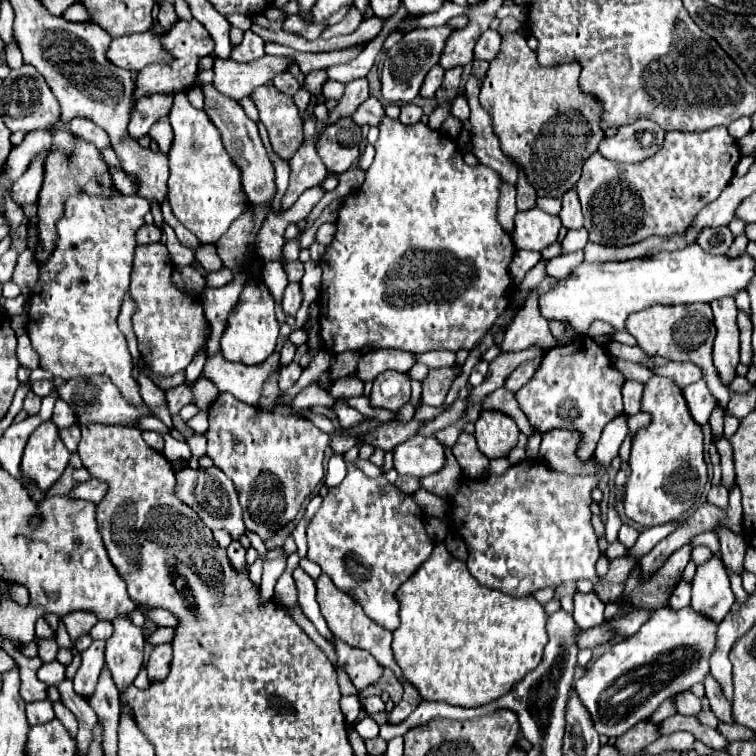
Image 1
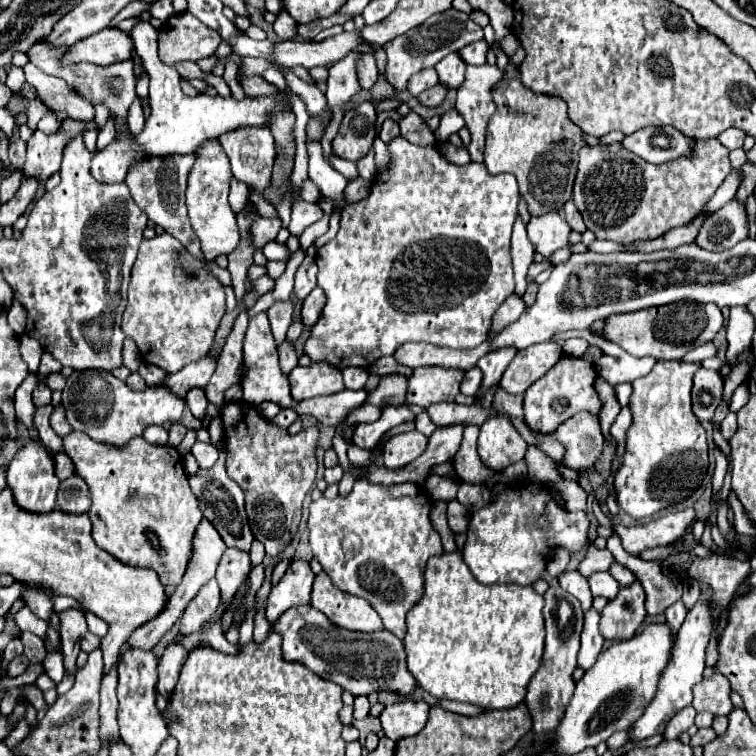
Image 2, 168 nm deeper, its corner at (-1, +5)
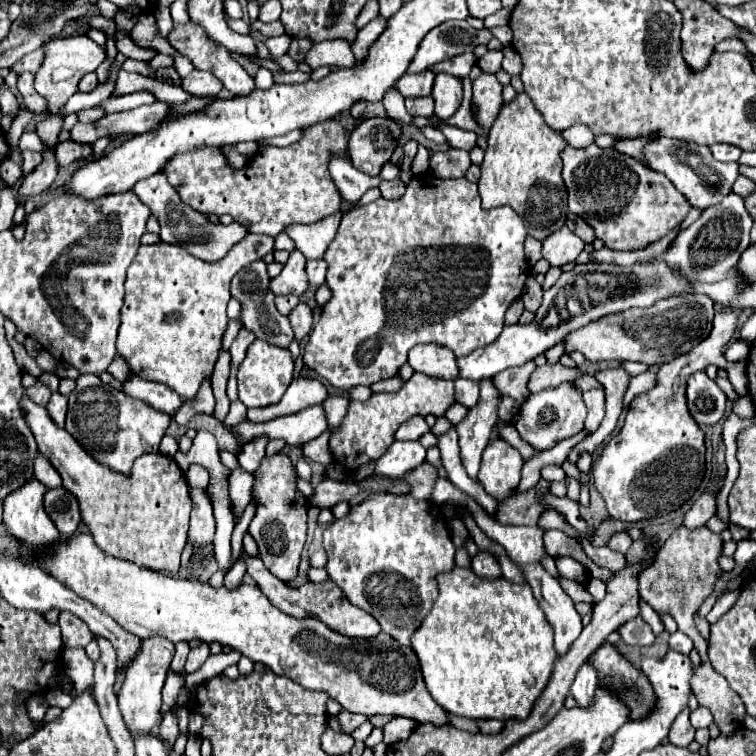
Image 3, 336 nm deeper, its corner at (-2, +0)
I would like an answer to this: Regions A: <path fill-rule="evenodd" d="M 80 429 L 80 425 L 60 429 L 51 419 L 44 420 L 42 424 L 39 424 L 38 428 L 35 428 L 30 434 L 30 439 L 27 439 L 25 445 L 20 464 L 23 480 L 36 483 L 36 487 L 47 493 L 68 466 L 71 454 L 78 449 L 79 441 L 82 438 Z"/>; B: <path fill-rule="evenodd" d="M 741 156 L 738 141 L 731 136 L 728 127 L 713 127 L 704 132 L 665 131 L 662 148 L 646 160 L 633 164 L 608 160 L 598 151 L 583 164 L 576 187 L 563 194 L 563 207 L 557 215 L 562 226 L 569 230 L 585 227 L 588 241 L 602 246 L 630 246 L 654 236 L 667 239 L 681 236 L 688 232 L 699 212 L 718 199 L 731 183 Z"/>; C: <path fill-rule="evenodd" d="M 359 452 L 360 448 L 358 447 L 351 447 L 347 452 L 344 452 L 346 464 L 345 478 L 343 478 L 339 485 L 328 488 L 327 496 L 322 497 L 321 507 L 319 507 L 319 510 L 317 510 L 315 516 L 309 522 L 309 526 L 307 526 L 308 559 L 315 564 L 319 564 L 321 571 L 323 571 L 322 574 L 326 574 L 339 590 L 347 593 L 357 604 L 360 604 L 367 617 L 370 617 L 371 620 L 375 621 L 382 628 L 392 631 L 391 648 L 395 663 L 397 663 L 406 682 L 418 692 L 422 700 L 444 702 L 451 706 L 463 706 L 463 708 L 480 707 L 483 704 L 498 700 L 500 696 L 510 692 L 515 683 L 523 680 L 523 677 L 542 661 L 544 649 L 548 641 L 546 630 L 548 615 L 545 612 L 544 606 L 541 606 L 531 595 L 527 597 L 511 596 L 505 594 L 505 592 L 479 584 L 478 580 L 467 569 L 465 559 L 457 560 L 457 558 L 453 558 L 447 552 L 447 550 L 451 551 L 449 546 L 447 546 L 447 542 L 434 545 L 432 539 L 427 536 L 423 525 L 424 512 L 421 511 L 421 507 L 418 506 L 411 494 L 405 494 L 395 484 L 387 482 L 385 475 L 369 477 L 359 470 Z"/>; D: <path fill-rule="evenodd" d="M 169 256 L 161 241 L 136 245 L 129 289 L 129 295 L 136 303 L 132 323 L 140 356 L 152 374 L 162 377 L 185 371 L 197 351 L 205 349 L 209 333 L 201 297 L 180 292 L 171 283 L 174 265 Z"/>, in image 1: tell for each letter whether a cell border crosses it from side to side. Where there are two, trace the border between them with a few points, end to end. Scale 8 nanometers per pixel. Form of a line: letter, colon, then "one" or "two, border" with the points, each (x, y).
A: two, border (60, 429), (59, 438), (72, 452)
B: two, border (576, 187), (581, 207), (584, 226)
C: two, border (434, 545), (428, 556), (394, 594), (398, 602), (399, 623), (392, 631)
D: one

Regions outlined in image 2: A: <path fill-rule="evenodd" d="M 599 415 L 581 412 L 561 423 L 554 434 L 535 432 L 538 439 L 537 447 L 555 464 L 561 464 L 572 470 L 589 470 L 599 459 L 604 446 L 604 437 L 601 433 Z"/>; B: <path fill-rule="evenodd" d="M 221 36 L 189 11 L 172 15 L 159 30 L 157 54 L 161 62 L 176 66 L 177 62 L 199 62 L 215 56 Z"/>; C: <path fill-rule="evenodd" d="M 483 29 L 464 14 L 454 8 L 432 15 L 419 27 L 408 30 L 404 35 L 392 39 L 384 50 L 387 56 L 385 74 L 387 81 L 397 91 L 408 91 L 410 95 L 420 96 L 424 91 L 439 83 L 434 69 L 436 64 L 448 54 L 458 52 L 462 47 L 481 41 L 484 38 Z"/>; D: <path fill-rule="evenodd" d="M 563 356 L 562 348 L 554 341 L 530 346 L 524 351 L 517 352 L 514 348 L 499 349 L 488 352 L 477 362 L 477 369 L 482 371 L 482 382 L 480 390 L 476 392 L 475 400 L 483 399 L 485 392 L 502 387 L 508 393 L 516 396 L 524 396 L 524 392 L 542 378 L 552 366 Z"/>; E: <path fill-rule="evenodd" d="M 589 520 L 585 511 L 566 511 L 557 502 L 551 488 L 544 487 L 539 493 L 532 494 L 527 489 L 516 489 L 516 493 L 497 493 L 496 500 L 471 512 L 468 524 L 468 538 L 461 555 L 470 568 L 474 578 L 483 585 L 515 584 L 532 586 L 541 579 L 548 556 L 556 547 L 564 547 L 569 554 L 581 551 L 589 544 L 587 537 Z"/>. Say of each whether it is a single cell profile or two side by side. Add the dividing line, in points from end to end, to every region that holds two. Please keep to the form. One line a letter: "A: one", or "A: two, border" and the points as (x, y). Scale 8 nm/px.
A: two, border (554, 434), (553, 436), (564, 448), (564, 454), (560, 460), (561, 463)
B: one
C: two, border (433, 68), (426, 67), (413, 74), (407, 80), (405, 89)
D: two, border (517, 352), (504, 368), (498, 381), (499, 386)
E: one

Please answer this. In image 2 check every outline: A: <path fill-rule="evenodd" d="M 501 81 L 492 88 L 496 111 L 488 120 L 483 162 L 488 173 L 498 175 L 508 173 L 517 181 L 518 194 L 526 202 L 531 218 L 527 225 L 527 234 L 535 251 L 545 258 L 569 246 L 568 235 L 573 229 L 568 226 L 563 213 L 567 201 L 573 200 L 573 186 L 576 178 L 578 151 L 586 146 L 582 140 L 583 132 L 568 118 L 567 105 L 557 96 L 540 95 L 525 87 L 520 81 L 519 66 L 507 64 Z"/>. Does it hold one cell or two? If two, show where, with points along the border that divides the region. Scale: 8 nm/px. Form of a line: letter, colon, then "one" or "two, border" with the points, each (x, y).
A: two, border (561, 211), (552, 210), (544, 214), (531, 216)

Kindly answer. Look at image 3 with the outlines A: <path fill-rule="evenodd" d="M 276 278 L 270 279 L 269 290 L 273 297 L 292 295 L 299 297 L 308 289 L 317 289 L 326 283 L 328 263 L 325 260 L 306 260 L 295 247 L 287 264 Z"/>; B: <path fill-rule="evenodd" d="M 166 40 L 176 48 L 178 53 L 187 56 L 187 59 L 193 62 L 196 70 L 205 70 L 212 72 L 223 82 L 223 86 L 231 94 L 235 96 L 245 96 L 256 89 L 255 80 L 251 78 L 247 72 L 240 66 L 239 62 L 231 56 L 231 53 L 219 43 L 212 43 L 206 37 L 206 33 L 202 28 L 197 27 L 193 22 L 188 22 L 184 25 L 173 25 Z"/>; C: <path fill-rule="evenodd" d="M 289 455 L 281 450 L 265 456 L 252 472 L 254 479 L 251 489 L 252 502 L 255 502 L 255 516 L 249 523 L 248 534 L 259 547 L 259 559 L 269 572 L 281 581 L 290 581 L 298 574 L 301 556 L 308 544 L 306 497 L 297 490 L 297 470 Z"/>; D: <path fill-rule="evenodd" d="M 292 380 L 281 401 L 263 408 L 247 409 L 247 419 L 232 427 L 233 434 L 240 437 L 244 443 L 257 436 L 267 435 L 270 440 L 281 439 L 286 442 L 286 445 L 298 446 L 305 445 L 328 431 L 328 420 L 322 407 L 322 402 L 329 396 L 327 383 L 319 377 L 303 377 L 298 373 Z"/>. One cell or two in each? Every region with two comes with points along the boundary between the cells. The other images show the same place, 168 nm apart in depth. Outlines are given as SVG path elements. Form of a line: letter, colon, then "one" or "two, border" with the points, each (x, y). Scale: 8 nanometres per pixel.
A: two, border (308, 261), (304, 266), (304, 273), (305, 279), (311, 287)
B: one
C: one
D: two, border (321, 404), (315, 403), (295, 413), (288, 413), (260, 423), (246, 420)

